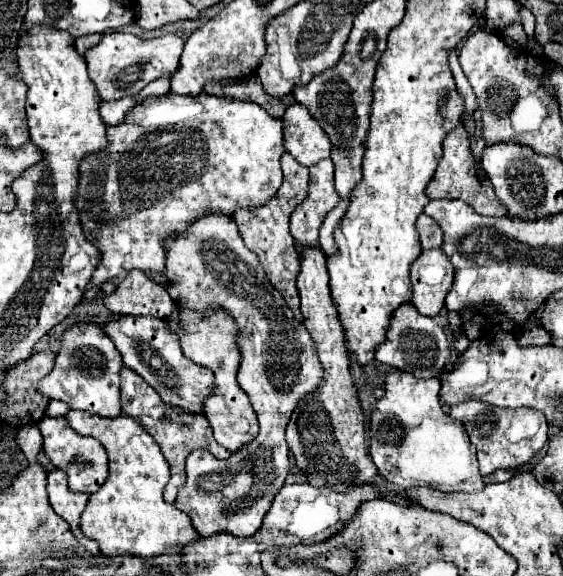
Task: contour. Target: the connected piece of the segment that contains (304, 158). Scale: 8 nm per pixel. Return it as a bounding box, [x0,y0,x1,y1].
[281,104,331,166]

